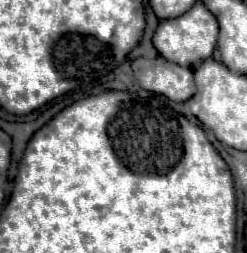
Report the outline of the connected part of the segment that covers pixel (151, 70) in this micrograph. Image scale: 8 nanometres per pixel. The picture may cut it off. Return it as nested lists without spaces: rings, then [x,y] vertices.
[[[156,57],[154,61],[134,59],[132,69],[142,89],[160,93],[172,101],[188,101],[196,93],[192,69],[170,63],[164,57]]]

